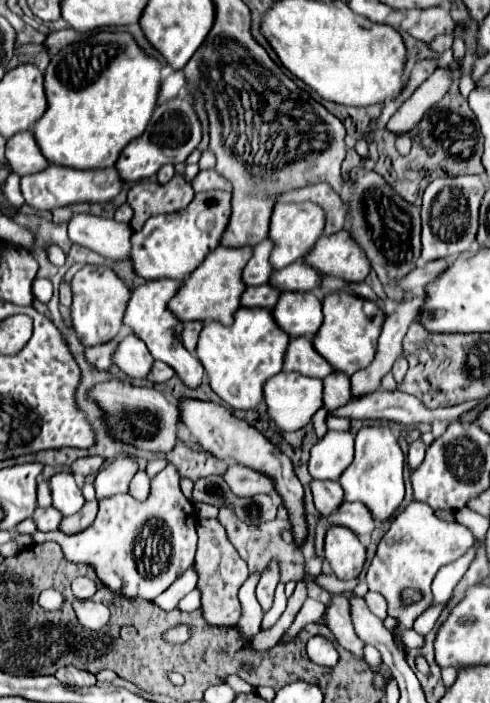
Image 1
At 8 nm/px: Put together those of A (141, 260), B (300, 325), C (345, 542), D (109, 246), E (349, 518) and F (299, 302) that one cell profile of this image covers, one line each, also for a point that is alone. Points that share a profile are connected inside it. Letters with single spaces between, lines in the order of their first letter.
A
B F
C
D
E

